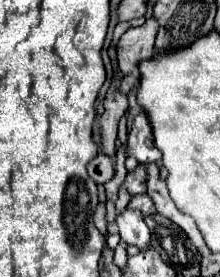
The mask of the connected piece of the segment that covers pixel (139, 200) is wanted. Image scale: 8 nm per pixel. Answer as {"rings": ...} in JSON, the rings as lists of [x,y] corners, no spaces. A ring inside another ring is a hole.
{"rings":[[[136,194],[136,196],[132,196],[132,200],[130,200],[128,206],[142,210],[144,216],[150,216],[150,214],[156,212],[156,206],[154,206],[154,202],[152,202],[152,198],[148,194]]]}

